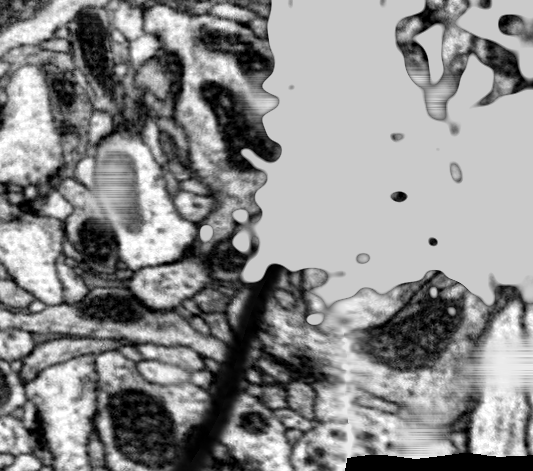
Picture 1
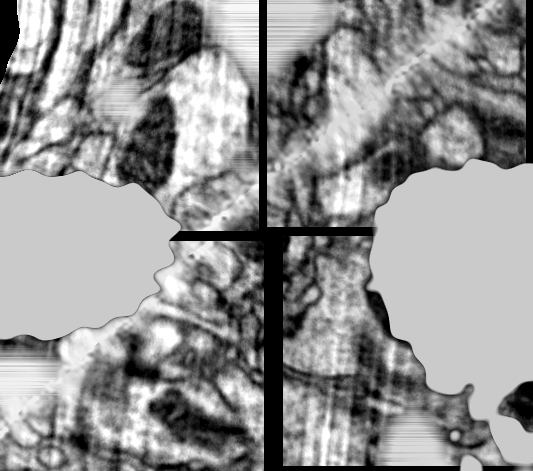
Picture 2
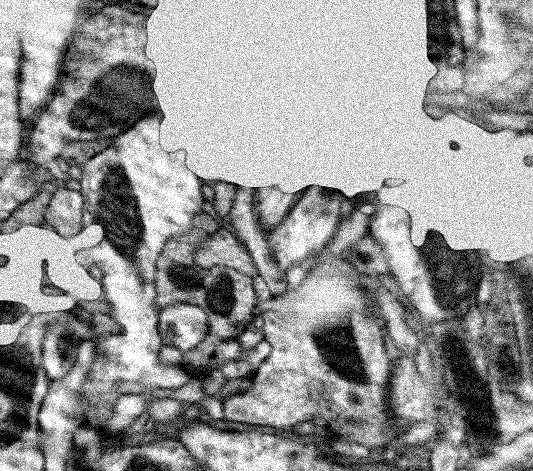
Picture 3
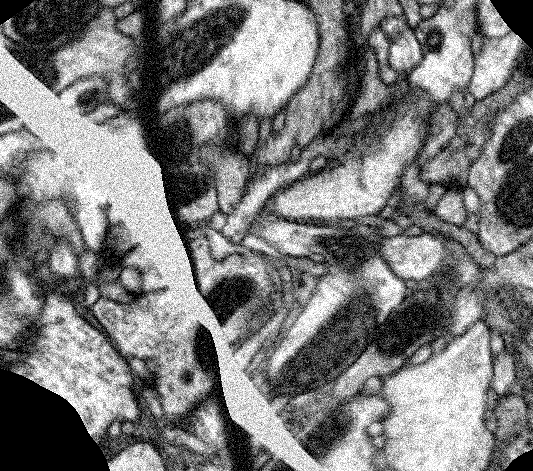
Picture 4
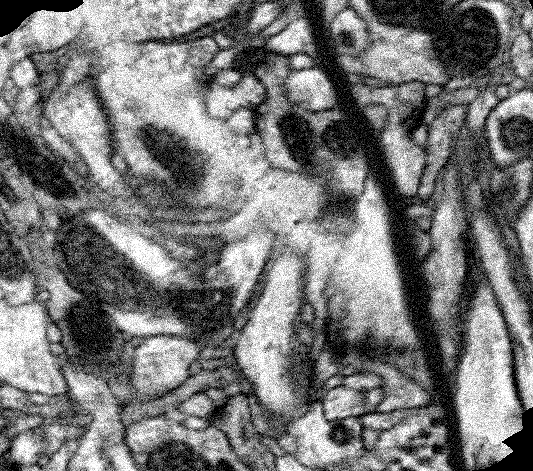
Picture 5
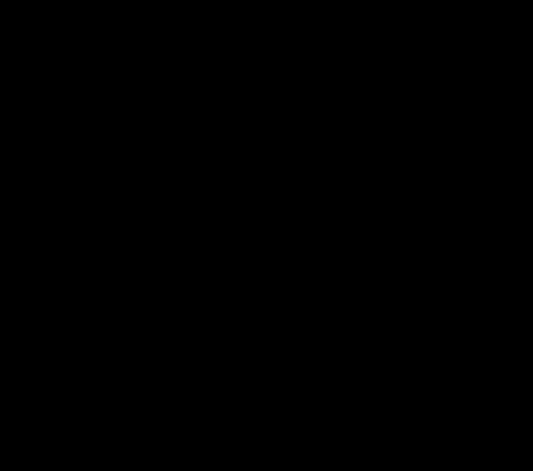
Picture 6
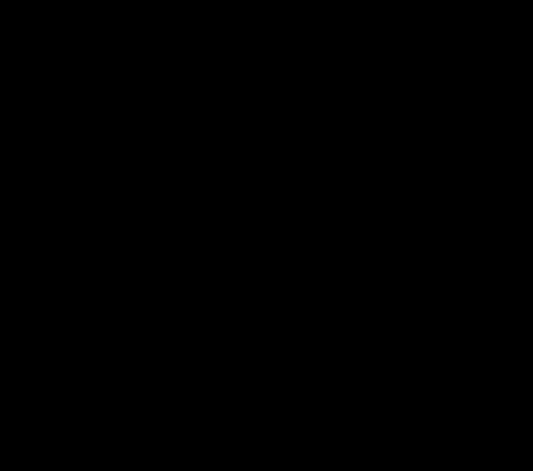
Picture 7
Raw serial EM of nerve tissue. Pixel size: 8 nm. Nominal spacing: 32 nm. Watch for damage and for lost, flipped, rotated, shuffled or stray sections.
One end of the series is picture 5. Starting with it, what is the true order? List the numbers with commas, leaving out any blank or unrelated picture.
5, 4, 3, 2, 1

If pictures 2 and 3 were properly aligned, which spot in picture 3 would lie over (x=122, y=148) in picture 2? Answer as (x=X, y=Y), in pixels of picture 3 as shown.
(x=91, y=204)

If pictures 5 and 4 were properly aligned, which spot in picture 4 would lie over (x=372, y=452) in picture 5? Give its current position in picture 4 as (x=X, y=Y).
(x=440, y=2)

